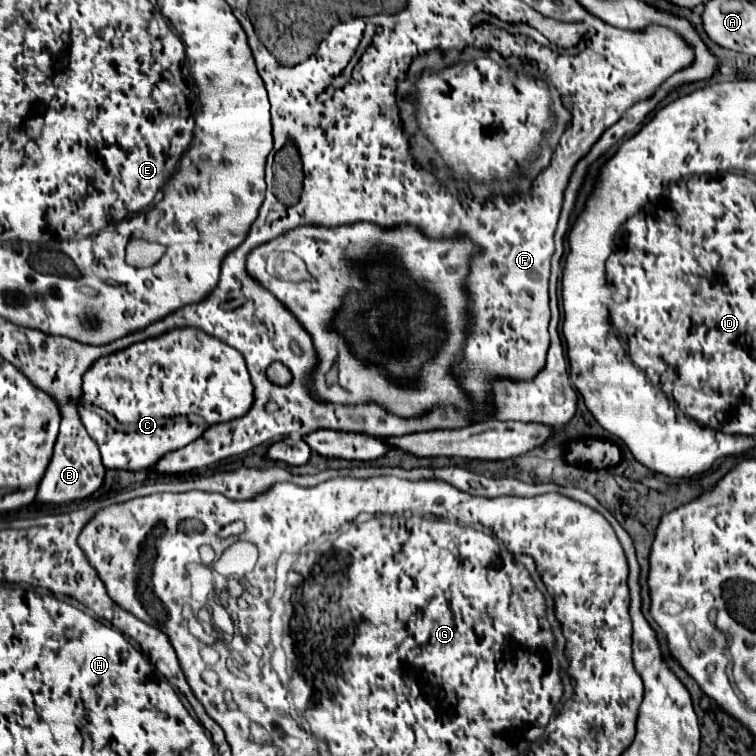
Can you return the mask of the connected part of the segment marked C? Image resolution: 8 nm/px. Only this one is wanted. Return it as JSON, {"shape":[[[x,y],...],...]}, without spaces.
{"shape":[[[193,327],[173,329],[163,333],[163,337],[147,339],[121,349],[119,353],[101,357],[95,361],[93,369],[85,373],[82,391],[84,394],[78,407],[79,416],[85,418],[87,433],[99,445],[105,469],[125,471],[151,469],[163,455],[199,439],[207,427],[247,415],[255,401],[245,359],[233,347]]]}

